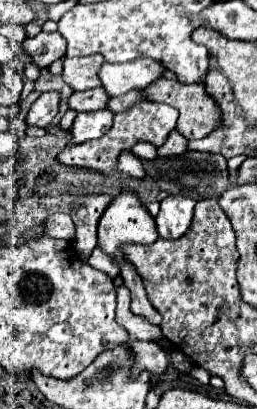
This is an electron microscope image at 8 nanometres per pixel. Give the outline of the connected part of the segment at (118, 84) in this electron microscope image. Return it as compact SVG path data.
M146 59L118 65L104 63L100 67L100 81L102 89L110 97L116 97L132 89L144 89L146 85L156 81L162 75L162 71L164 69L158 65L158 61L146 61Z

